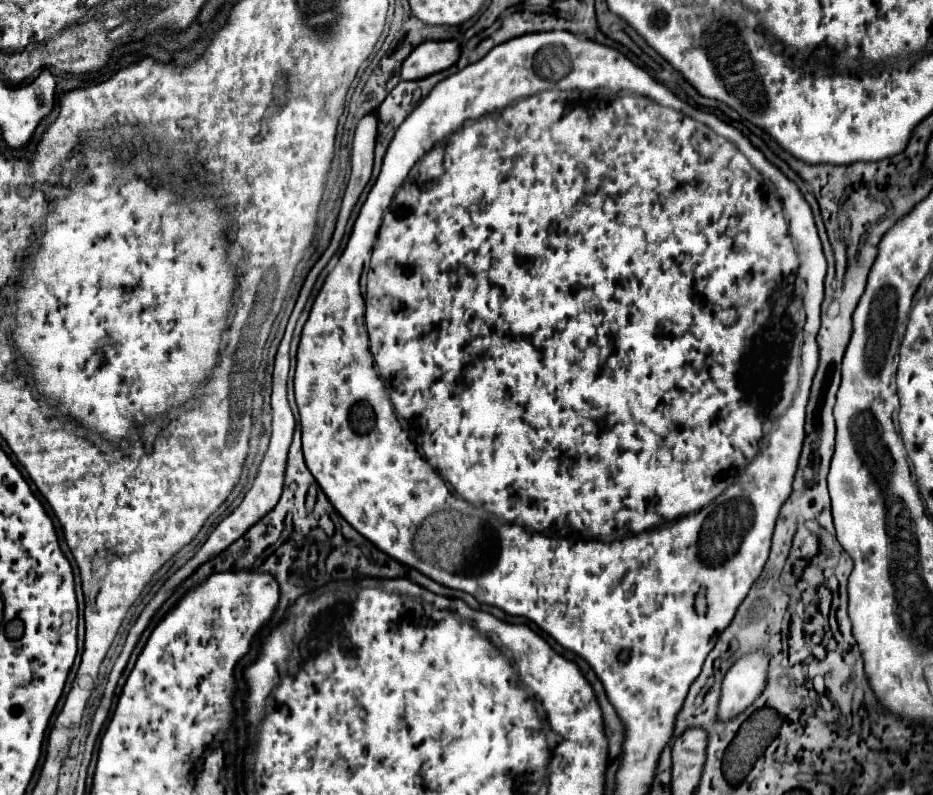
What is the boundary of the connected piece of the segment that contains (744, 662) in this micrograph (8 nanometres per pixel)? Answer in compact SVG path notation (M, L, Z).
M756 648L740 656L722 680L722 692L718 702L716 718L720 722L730 722L742 714L764 690L768 678L768 660L766 650Z

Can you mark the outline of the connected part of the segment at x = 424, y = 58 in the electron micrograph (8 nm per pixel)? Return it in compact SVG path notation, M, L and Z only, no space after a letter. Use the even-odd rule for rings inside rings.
M456 40L446 42L422 42L402 64L402 80L422 80L430 74L450 68L460 56L460 44Z

